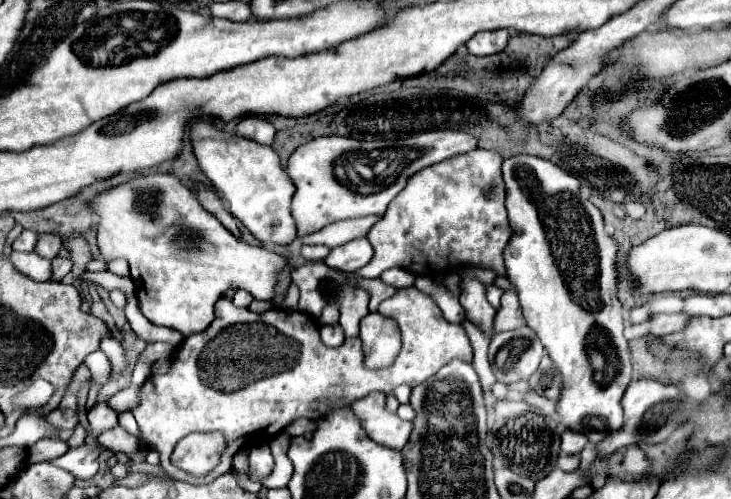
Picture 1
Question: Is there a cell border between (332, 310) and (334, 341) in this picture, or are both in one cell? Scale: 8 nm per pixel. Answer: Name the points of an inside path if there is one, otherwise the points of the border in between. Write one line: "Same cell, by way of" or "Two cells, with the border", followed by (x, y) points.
Two cells, with the border (319, 326), (336, 325), (336, 323), (339, 323)

